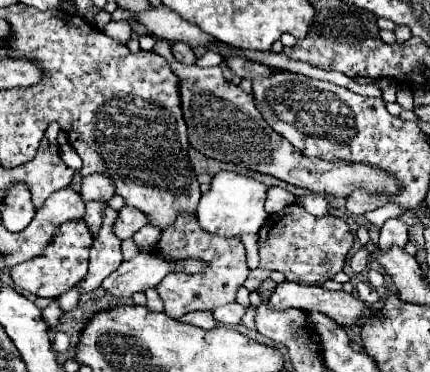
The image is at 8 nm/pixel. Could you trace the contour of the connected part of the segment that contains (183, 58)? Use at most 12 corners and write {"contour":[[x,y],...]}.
{"contour":[[185,42],[171,46],[173,56],[183,64],[191,64],[195,58],[191,46]]}

